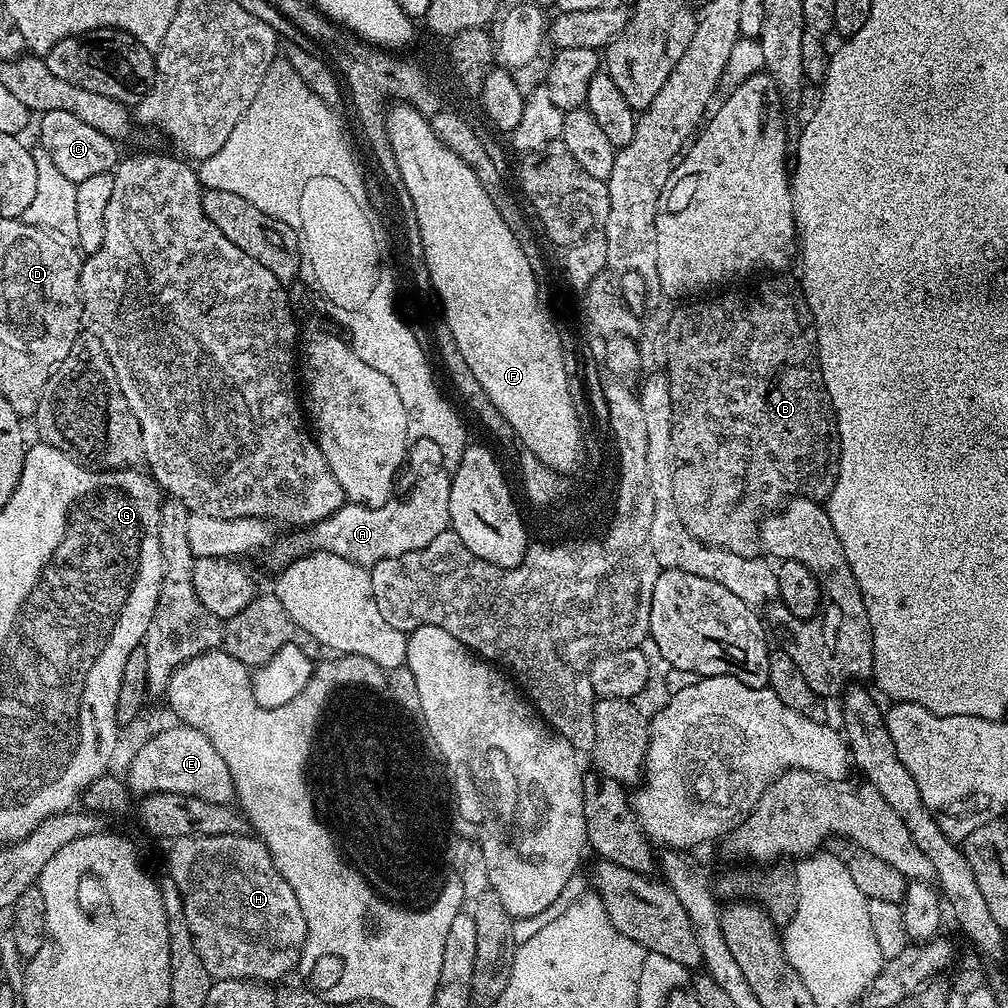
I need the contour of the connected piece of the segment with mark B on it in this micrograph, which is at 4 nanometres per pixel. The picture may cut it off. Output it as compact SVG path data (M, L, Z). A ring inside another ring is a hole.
M764 274L744 282L749 284L741 283L739 286L729 287L724 290L729 292L724 292L721 296L684 304L681 308L673 310L672 317L668 320L668 329L664 332L664 352L668 355L666 371L672 399L670 459L674 482L674 506L678 510L678 518L682 518L691 536L696 536L704 544L715 544L716 547L725 548L728 552L739 556L754 556L761 551L760 526L766 510L775 509L785 498L800 497L817 502L827 501L829 494L834 490L834 482L840 469L840 435L836 425L836 411L832 408L820 373L820 358L816 350L816 319L813 318L804 297L801 281L788 275L792 274Z

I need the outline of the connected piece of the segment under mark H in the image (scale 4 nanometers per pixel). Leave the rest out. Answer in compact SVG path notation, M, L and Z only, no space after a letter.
M237 834L234 836L187 836L171 841L168 848L167 875L175 882L180 891L180 897L186 910L186 922L190 926L190 934L194 938L194 950L198 950L198 958L202 958L202 966L206 966L213 981L218 980L250 980L253 982L268 982L280 980L288 971L295 969L300 963L300 951L306 942L306 918L302 914L302 906L298 906L298 898L294 890L290 890L290 882L280 876L280 871L274 866L268 848L263 840L252 834Z

